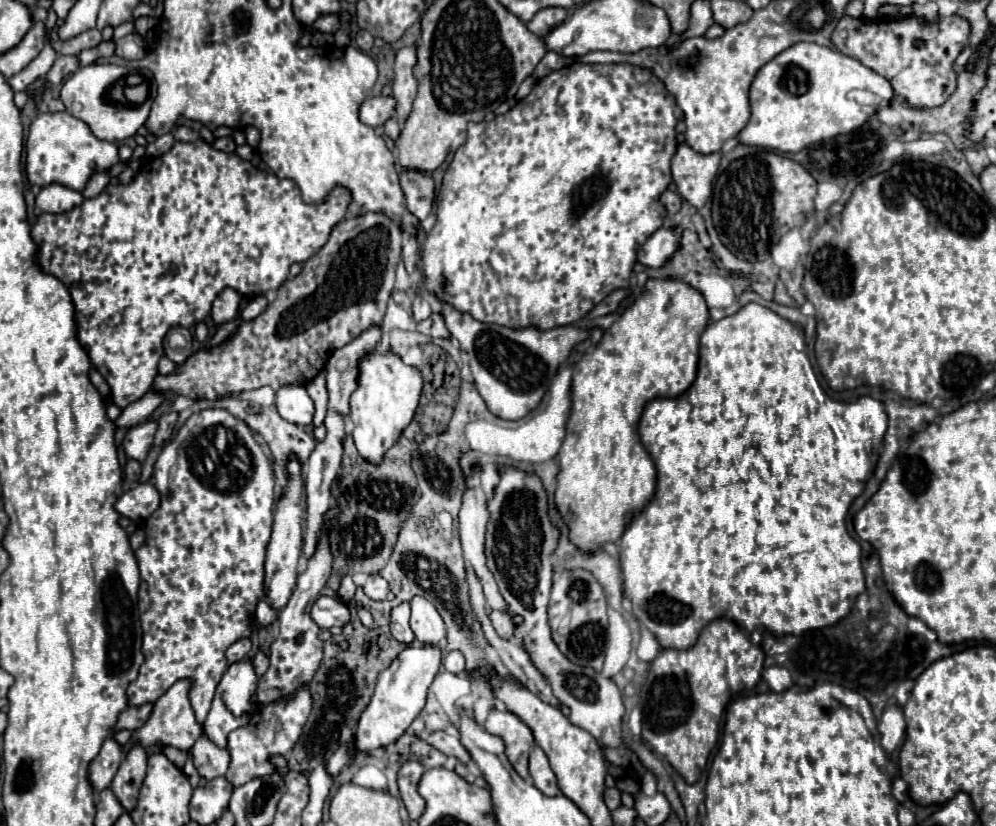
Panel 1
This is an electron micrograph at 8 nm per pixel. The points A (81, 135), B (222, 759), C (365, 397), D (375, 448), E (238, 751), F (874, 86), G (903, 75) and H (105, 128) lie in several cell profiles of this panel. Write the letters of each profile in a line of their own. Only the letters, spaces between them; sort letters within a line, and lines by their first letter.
A
B
C D
E
F
G
H

